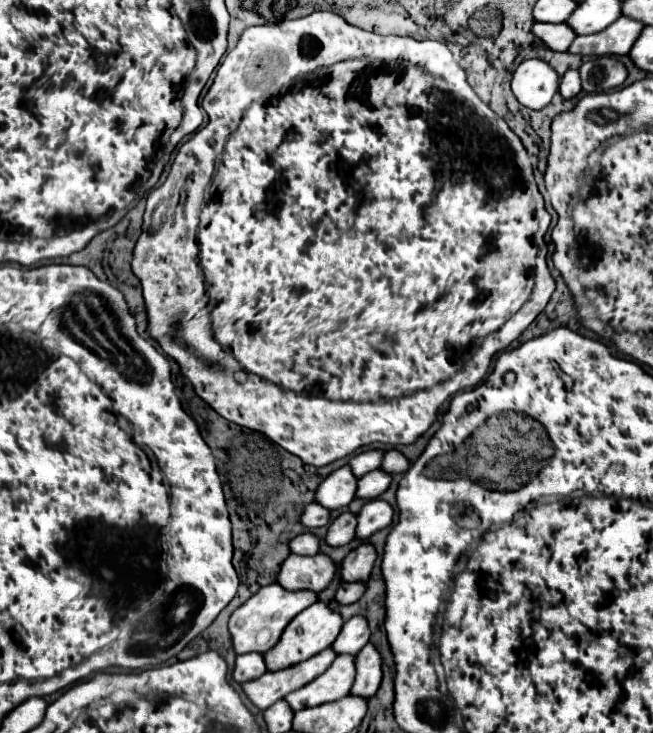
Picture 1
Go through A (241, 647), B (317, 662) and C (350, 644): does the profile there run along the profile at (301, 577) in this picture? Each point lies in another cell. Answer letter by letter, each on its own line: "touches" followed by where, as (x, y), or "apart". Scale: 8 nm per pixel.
A: touches (295, 590)
B: apart
C: apart

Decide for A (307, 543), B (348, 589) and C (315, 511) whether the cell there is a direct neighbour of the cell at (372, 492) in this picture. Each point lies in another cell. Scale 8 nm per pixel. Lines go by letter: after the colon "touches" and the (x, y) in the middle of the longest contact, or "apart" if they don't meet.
A: apart
B: apart
C: apart

